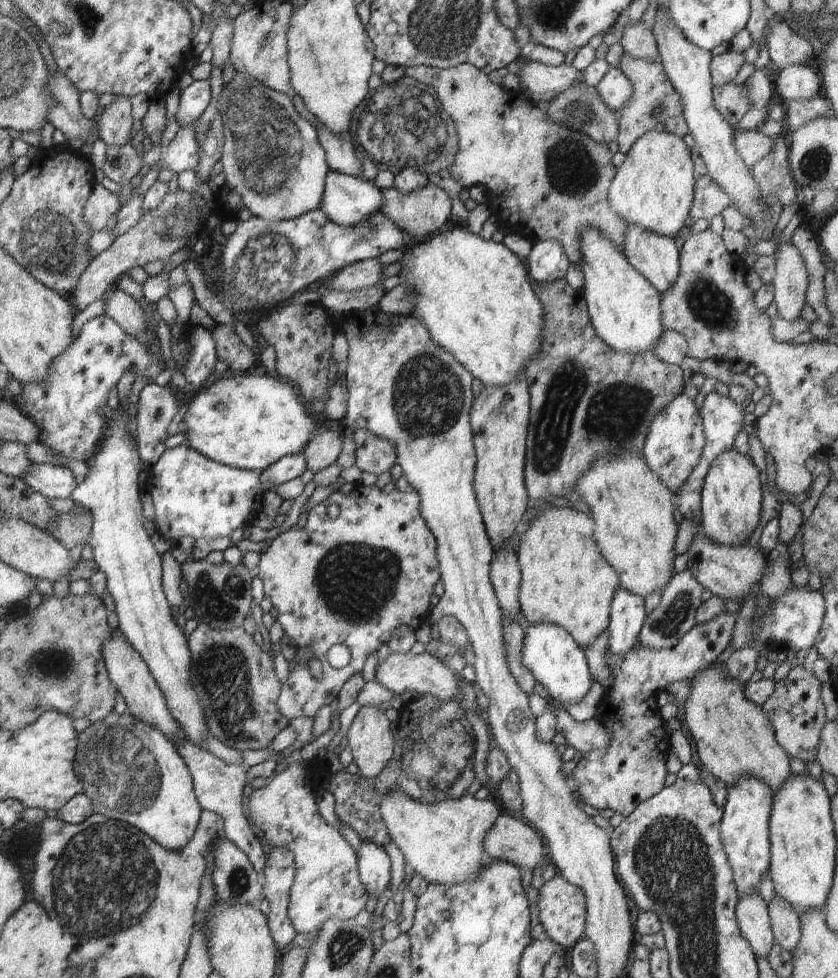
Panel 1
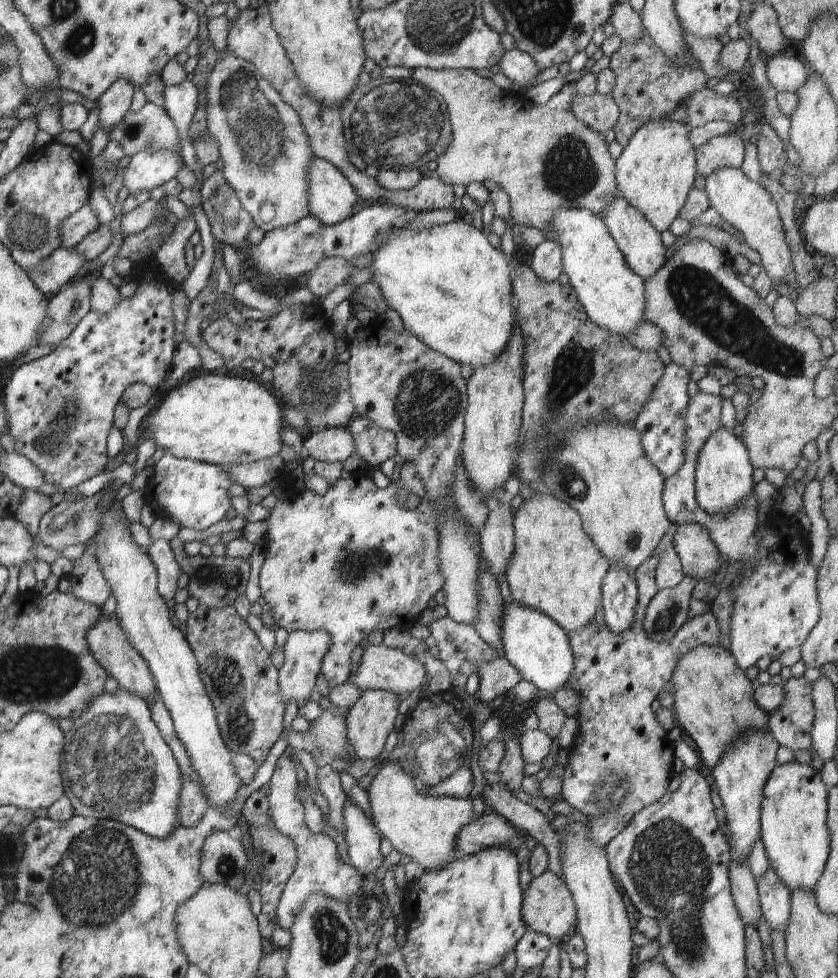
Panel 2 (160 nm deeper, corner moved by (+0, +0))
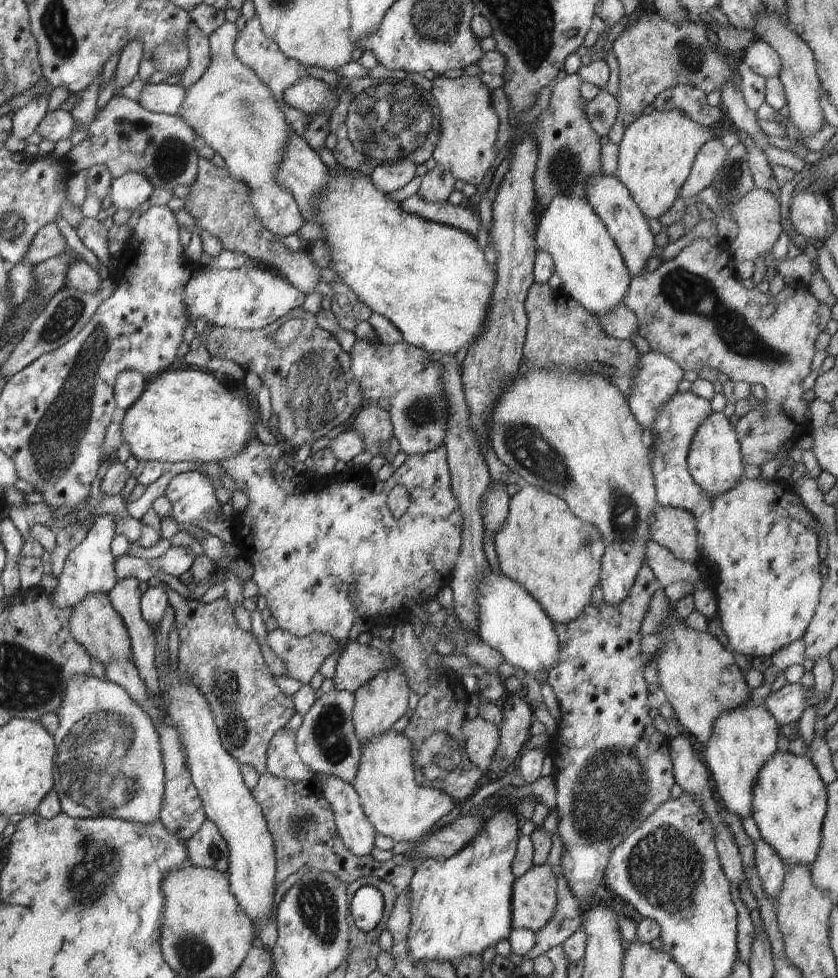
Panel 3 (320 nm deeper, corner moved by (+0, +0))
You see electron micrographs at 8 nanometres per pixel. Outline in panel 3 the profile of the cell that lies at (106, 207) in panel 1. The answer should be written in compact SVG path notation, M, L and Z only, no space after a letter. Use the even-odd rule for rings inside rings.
M55 223L44 225L34 235L25 258L20 263L37 266L45 260L57 257L66 252L68 246Z

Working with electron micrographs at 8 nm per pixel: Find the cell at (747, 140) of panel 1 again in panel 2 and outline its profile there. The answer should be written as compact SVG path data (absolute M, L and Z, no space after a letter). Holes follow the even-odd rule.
M739 131L707 140L695 149L696 172L705 178L718 169L740 169L744 160L745 141Z

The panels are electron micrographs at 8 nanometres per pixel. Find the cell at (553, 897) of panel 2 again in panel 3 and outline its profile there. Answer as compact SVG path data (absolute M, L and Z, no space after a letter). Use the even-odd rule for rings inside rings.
M533 864L524 876L513 882L512 928L536 932L550 920L556 903L555 869L547 864Z

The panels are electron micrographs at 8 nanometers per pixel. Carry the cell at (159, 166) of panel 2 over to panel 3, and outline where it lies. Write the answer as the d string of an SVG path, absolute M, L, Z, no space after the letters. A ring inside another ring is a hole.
M124 173L113 179L110 189L111 205L116 210L136 210L149 200L155 188L142 173Z

